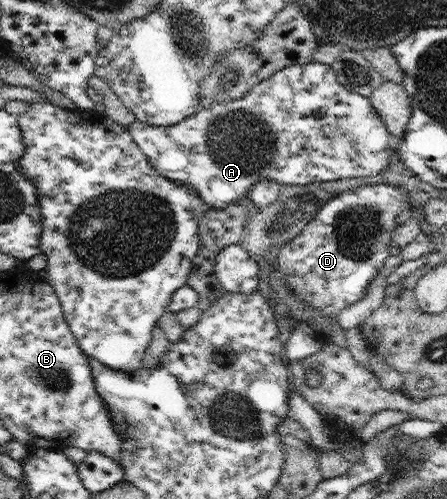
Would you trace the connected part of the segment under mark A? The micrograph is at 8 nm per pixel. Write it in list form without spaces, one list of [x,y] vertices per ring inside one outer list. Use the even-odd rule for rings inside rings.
[[[314,61],[303,65],[292,64],[282,70],[277,70],[270,78],[255,84],[254,88],[251,88],[246,96],[238,99],[230,98],[226,102],[215,102],[215,104],[211,104],[208,107],[202,105],[200,110],[197,110],[182,122],[174,123],[172,126],[152,126],[137,120],[129,124],[127,129],[132,135],[134,142],[139,146],[139,149],[147,156],[147,159],[161,175],[170,180],[178,181],[187,187],[194,188],[202,197],[203,203],[215,210],[224,208],[234,201],[243,201],[251,186],[258,181],[268,180],[276,181],[279,185],[306,186],[307,184],[326,183],[331,180],[350,177],[369,177],[382,172],[382,169],[388,166],[392,151],[390,147],[390,133],[383,120],[378,116],[375,108],[371,105],[370,99],[342,86],[337,81],[336,73],[330,65]]]

